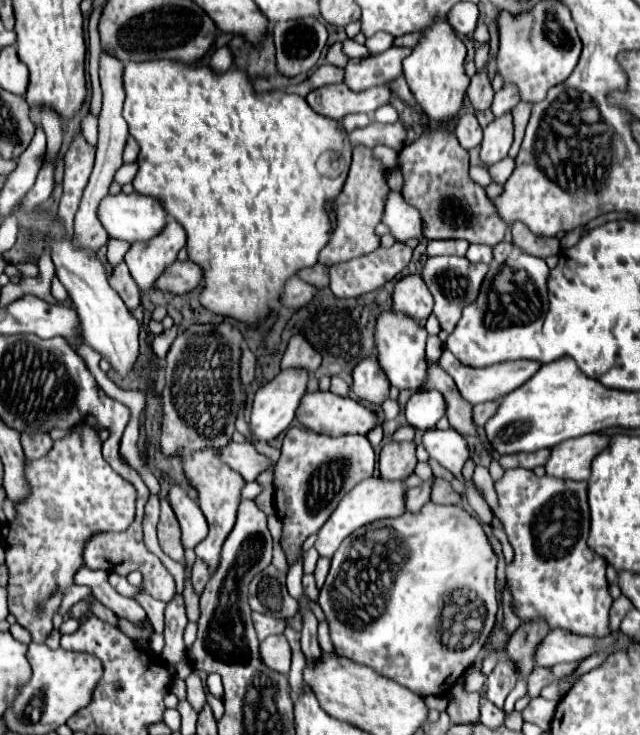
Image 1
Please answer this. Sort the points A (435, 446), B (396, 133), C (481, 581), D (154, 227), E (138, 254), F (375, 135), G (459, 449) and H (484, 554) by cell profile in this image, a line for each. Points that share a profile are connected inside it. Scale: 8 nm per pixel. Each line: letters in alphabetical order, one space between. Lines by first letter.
A G
B F
C H
D
E

